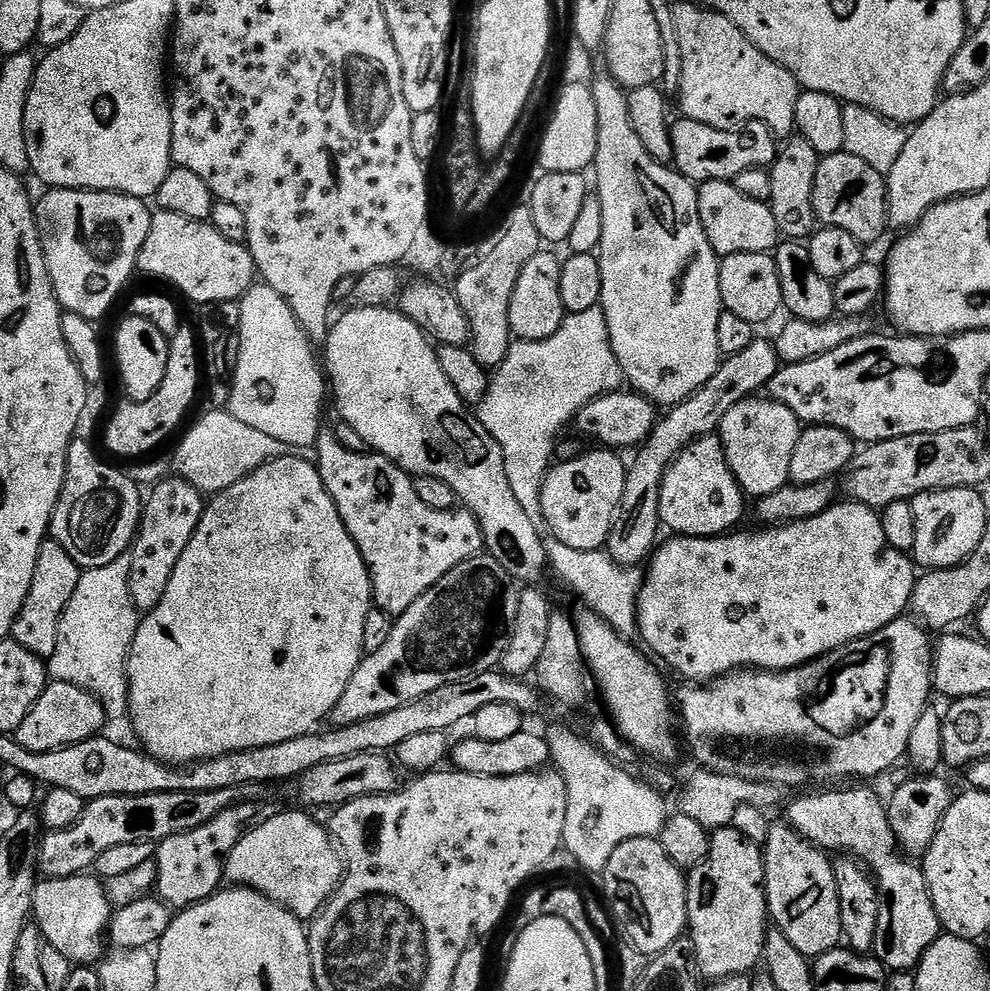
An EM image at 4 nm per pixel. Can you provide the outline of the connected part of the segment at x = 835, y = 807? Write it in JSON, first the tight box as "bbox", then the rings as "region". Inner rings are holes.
{"bbox":[786,788,942,973],"region":[[[852,788],[849,792],[832,791],[836,790],[824,790],[821,796],[792,800],[786,808],[787,823],[817,848],[829,854],[847,854],[867,867],[876,881],[876,887],[880,889],[875,959],[881,960],[889,973],[912,972],[926,950],[930,950],[932,943],[942,935],[923,867],[901,853],[883,799],[880,801],[868,788]]]}

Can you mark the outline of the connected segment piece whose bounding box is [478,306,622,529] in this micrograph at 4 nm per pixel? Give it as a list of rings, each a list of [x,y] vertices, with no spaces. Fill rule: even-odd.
[[[600,307],[573,312],[565,315],[562,326],[550,338],[545,340],[516,340],[509,348],[500,367],[491,373],[488,381],[488,393],[478,405],[478,419],[502,450],[506,466],[506,478],[510,478],[510,490],[518,498],[522,510],[530,517],[530,522],[538,529],[545,527],[542,514],[542,486],[548,476],[548,469],[553,467],[552,452],[557,451],[556,435],[564,427],[571,425],[578,413],[587,404],[604,396],[607,392],[617,391],[622,384],[622,373],[618,358],[610,346],[610,330],[606,326],[606,314]]]

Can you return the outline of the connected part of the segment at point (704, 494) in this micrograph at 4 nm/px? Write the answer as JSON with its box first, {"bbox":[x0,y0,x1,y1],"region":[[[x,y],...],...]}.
{"bbox":[660,435,746,536],"region":[[[719,435],[704,436],[693,440],[668,467],[660,491],[660,523],[665,529],[669,528],[669,533],[678,536],[722,536],[731,533],[737,527],[735,524],[743,518],[744,500],[746,494],[740,489],[724,456],[724,443]]]}

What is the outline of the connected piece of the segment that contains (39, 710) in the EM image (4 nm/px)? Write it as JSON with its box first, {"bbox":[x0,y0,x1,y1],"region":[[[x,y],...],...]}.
{"bbox":[15,680,106,752],"region":[[[61,680],[49,683],[48,689],[34,702],[30,714],[26,714],[26,722],[18,726],[15,732],[16,741],[31,752],[49,752],[90,740],[105,731],[106,717],[96,696],[91,696],[73,684]]]}

